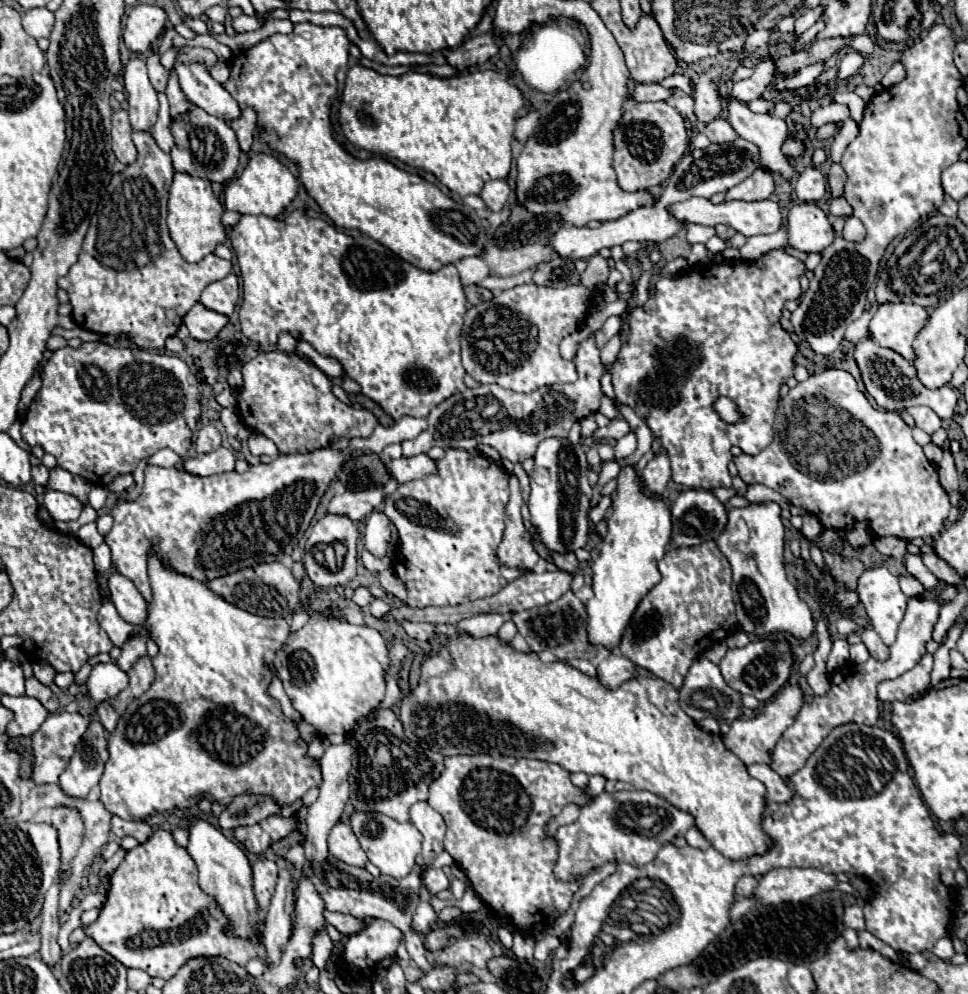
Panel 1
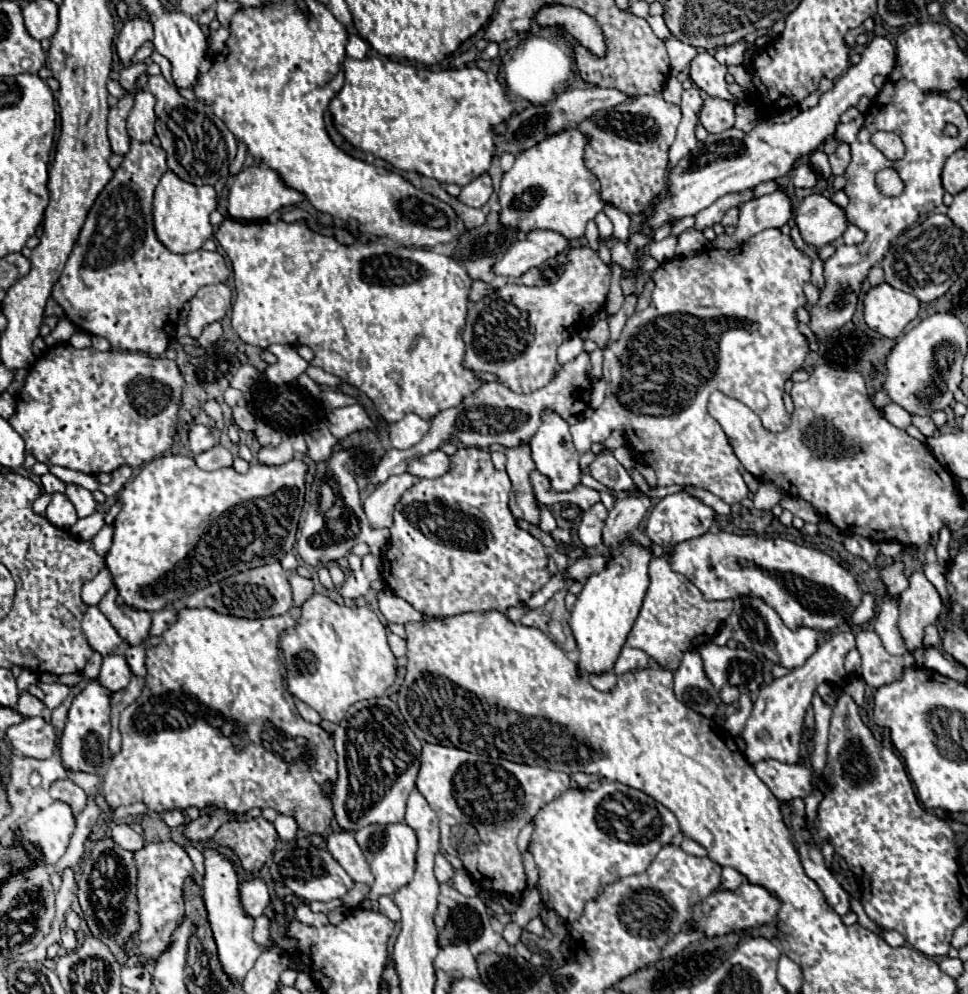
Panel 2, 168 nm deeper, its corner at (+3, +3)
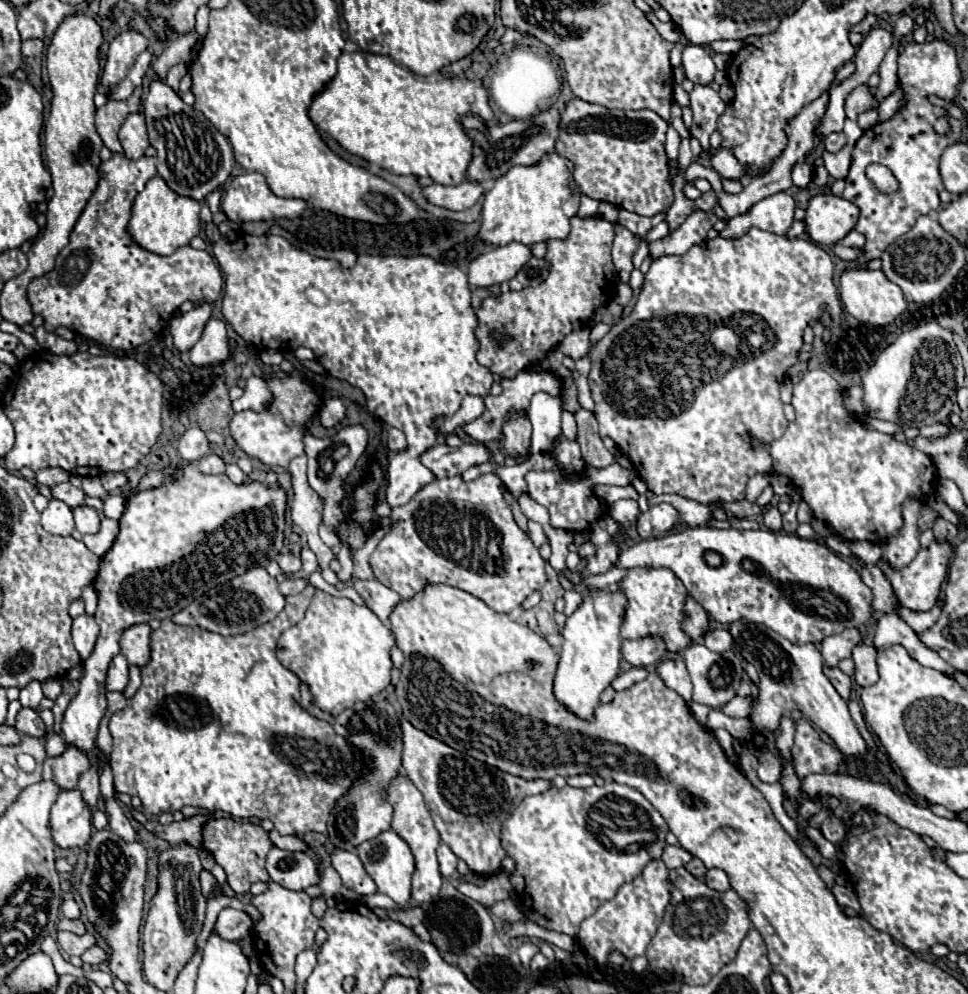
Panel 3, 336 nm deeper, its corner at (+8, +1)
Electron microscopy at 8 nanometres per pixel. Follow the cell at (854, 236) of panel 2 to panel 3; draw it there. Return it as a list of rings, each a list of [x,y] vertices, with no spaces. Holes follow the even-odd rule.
[[[850,231],[842,239],[842,245],[846,245],[846,247],[864,247],[864,243],[866,243],[866,237],[862,233],[858,233],[858,231]]]

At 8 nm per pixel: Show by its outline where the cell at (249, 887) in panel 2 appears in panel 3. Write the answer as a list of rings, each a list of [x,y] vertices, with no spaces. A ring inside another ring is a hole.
[[[220,911],[212,931],[216,931],[216,935],[220,935],[222,939],[238,941],[252,935],[252,919],[244,911]]]

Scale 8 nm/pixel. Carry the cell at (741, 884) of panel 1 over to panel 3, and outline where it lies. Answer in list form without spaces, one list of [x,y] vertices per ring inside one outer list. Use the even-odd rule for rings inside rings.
[[[708,869],[706,877],[704,877],[704,883],[714,891],[728,891],[730,889],[728,875],[724,871],[720,871],[720,869]]]

